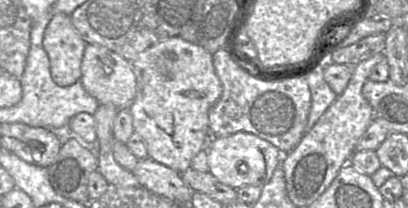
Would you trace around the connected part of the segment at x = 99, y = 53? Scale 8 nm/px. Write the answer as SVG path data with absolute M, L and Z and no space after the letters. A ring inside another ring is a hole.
M86 44L81 63L80 82L99 104L112 104L118 110L129 108L136 96L136 77L132 62L97 44Z

